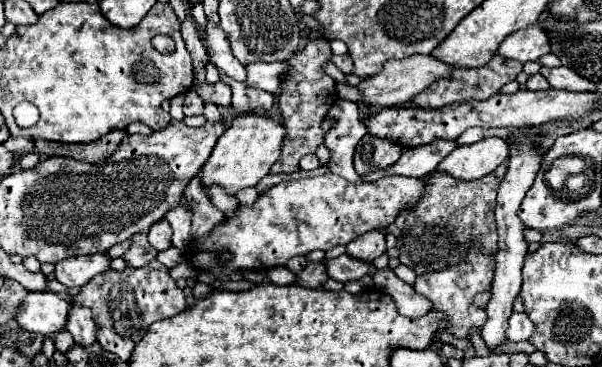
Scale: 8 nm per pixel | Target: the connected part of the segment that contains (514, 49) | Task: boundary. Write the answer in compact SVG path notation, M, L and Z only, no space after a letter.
M531 25L527 29L521 29L517 33L511 33L501 45L499 45L499 51L503 57L509 57L509 55L515 55L513 59L522 64L527 61L537 61L539 57L547 55L551 49L549 49L549 41L545 37L545 31L539 27L539 25Z

